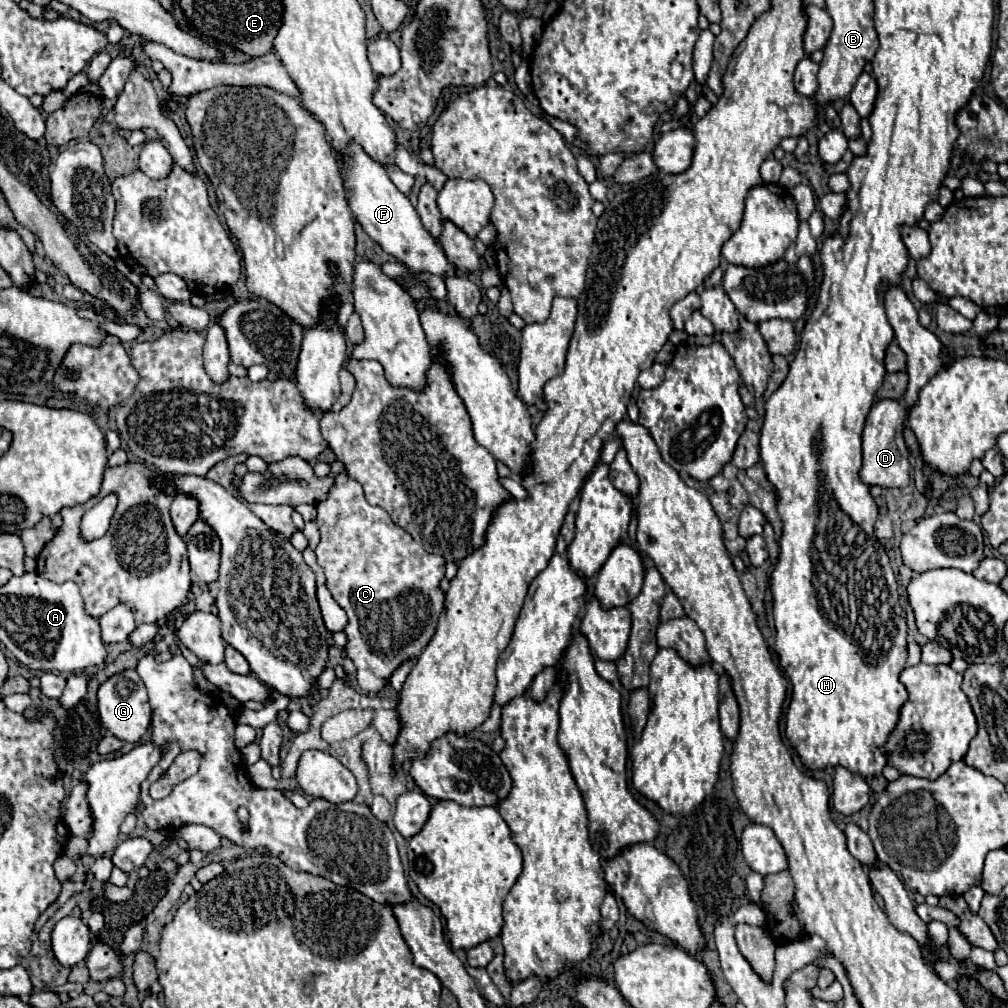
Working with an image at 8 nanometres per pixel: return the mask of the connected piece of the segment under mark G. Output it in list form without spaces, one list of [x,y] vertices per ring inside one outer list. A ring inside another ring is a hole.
[[[124,670],[108,678],[104,684],[98,688],[98,712],[100,712],[100,722],[106,730],[110,730],[116,738],[124,742],[138,742],[142,734],[150,726],[150,706],[148,706],[148,692],[138,676],[136,670]]]

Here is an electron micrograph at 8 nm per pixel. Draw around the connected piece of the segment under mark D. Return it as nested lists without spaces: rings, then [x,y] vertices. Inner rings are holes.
[[[880,400],[870,408],[862,434],[864,462],[860,468],[860,480],[868,486],[882,488],[904,488],[910,484],[910,452],[902,438],[902,426],[906,420],[906,410],[896,400]]]

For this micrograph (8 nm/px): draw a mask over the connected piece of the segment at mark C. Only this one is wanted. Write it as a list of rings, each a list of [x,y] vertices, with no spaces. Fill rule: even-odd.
[[[338,474],[336,484],[328,500],[318,504],[316,524],[320,528],[320,544],[316,546],[316,560],[326,572],[326,586],[334,600],[346,610],[346,654],[356,666],[356,678],[364,692],[380,692],[392,672],[406,660],[416,660],[430,638],[434,636],[438,616],[444,610],[444,592],[440,590],[440,580],[444,578],[444,558],[428,554],[418,542],[414,542],[406,530],[396,526],[386,510],[380,506],[370,506],[364,498],[362,486]]]

